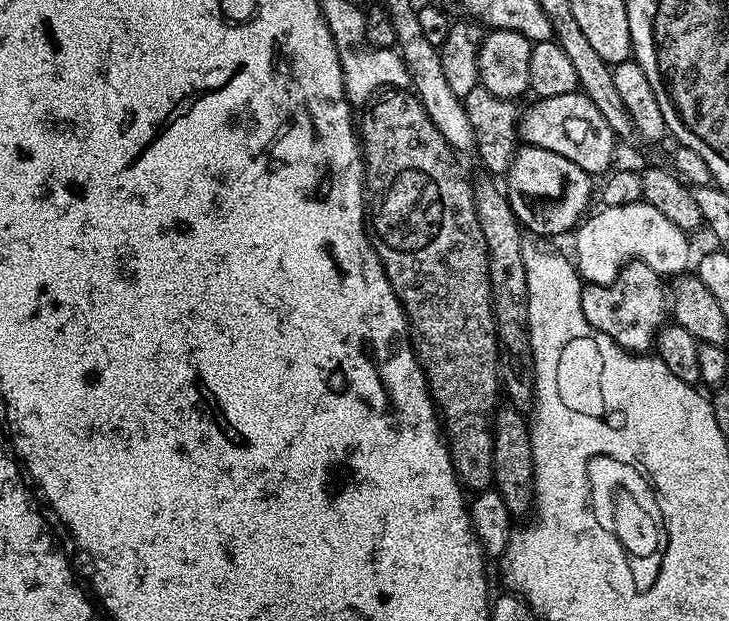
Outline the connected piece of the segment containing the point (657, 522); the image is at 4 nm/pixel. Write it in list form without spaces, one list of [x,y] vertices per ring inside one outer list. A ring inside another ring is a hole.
[[[608,484],[604,492],[593,487],[590,492],[592,514],[607,532],[616,538],[617,545],[622,549],[632,576],[632,583],[637,589],[643,590],[658,578],[662,558],[666,550],[667,534],[664,533],[664,519],[660,513],[660,504],[656,501],[655,492],[645,491],[644,504],[636,497],[632,488],[624,484]]]

